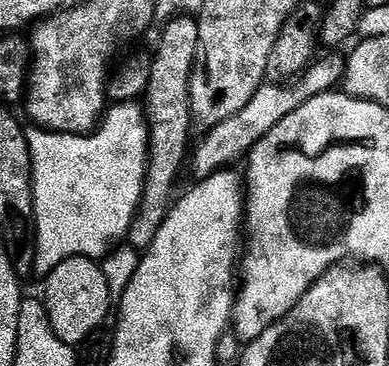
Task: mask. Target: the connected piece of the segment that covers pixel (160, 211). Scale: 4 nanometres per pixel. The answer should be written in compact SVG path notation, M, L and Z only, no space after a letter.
M181 19L166 29L169 29L165 33L166 45L159 46L157 53L152 54L150 83L143 96L143 112L149 127L149 163L145 174L145 192L141 194L141 205L137 208L137 216L133 218L127 238L128 244L138 251L149 249L155 235L159 235L159 227L163 227L175 201L173 188L177 185L181 164L184 161L186 164L191 149L189 84L197 63L197 22Z

